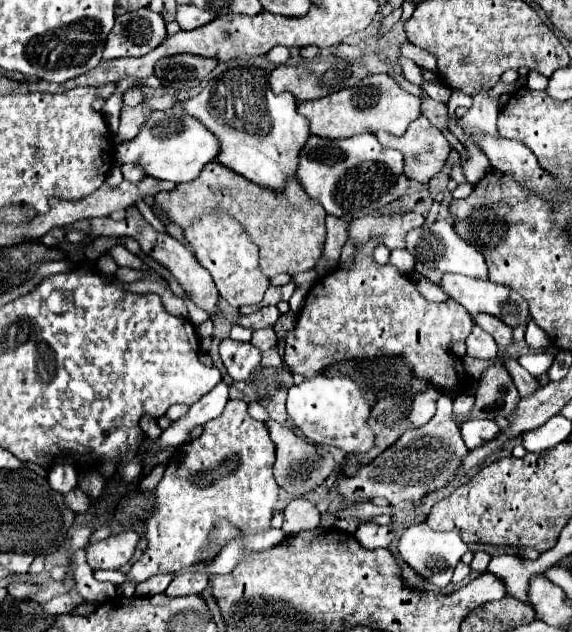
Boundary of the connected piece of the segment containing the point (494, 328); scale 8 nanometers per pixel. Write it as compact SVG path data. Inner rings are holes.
M479 313L475 319L473 319L481 329L485 329L487 333L491 333L495 339L497 339L497 345L499 345L499 355L509 347L512 341L511 327L507 327L501 319L493 317L493 315L485 315L485 313Z

